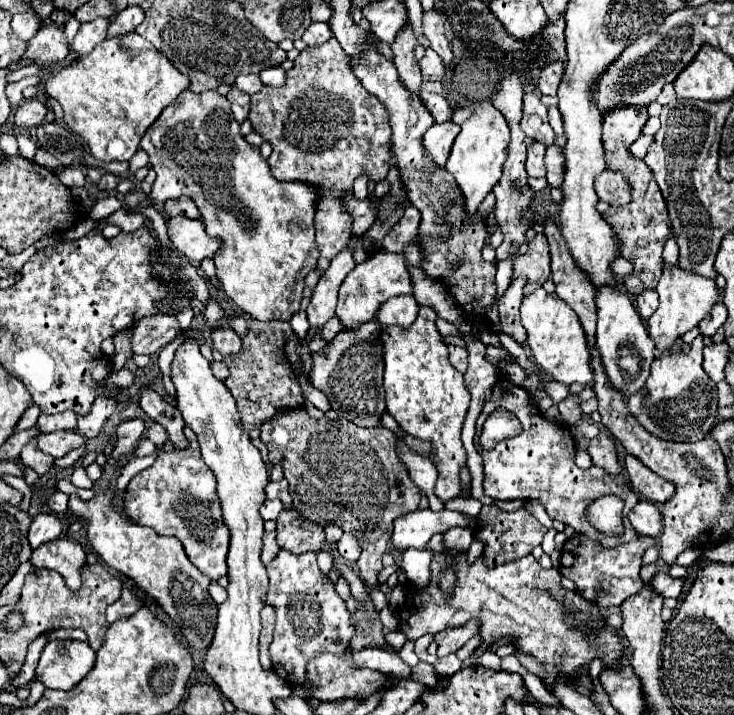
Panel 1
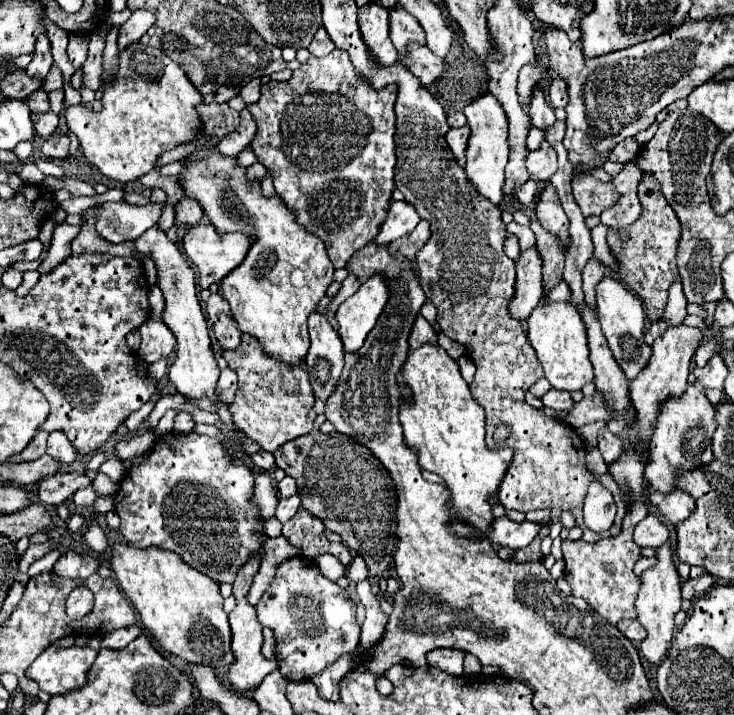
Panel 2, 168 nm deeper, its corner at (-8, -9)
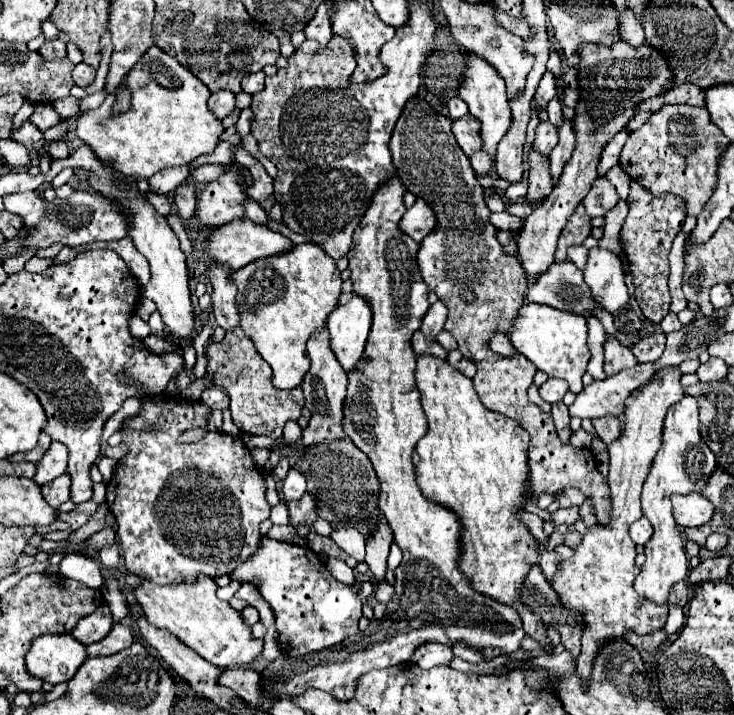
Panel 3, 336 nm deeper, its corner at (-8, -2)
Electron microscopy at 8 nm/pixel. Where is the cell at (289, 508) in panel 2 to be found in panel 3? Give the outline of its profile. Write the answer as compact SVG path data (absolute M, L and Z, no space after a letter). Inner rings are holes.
M290 468L288 476L284 478L284 500L296 500L306 492L306 478L298 468Z

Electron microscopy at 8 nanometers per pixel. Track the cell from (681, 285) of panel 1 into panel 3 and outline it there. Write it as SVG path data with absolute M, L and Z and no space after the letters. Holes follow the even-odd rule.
M676 366L664 368L640 392L634 392L626 400L624 432L618 440L608 444L608 452L610 452L608 486L610 486L610 500L612 500L610 524L590 528L588 534L582 536L582 542L576 548L576 554L562 562L562 568L554 578L554 588L556 592L560 592L564 608L580 612L584 620L582 652L576 662L584 690L590 684L592 662L598 656L602 646L606 646L612 640L626 638L624 636L626 630L634 630L640 636L660 630L664 628L668 618L666 604L664 606L654 604L634 590L634 580L640 568L636 568L634 564L636 544L630 540L628 528L636 518L642 518L642 508L640 508L642 484L662 444L664 416L670 406L674 406L676 402L684 398L680 376L682 374L678 372Z

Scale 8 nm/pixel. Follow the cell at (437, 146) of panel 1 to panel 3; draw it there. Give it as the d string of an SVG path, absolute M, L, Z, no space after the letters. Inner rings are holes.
M466 114L460 120L454 120L452 122L452 134L456 136L458 146L464 150L466 156L472 156L476 150L482 148L480 122L472 114Z

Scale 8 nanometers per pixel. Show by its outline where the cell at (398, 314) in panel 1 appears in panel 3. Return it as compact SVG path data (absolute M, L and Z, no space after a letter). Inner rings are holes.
M416 332L412 336L412 350L416 352L416 356L422 354L430 354L430 356L438 356L438 358L446 358L446 350L440 348L440 344L434 338L426 338L422 332Z

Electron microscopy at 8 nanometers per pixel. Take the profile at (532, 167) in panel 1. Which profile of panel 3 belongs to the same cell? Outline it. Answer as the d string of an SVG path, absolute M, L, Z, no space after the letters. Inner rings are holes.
M548 120L540 122L540 126L536 128L534 148L538 152L542 152L544 156L548 156L556 144L558 144L558 130L556 130L556 126L552 126Z

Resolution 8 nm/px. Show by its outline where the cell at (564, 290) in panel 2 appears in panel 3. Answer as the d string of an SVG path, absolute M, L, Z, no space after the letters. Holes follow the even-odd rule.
M570 260L552 262L550 268L538 276L526 292L526 300L534 304L552 306L562 312L594 316L598 302L584 284L584 274Z

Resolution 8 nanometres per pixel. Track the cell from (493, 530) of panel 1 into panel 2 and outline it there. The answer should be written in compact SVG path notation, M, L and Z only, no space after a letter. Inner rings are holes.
M542 525L540 527L540 535L536 535L536 539L524 547L524 549L518 549L514 551L512 555L512 563L526 563L526 561L542 561L542 551L540 551L540 541L548 535L548 525Z

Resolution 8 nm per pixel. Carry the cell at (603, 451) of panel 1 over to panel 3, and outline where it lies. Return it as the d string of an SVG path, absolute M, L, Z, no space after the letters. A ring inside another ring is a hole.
M602 416L602 418L594 418L592 420L594 428L596 428L596 436L602 438L606 444L614 442L620 436L620 422L616 416Z

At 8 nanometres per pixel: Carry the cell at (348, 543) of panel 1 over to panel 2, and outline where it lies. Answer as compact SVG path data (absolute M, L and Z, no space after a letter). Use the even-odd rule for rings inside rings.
M356 555L352 559L352 563L348 565L348 579L352 583L358 583L358 581L364 581L368 577L368 571L366 571L366 563L364 563L364 557L362 555Z

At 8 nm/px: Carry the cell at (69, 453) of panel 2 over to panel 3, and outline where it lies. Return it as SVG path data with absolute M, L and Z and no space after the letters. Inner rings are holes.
M52 442L50 450L42 456L40 462L36 462L34 482L38 486L44 486L44 484L52 482L54 478L62 476L66 472L66 462L68 462L68 450L62 448L62 444Z

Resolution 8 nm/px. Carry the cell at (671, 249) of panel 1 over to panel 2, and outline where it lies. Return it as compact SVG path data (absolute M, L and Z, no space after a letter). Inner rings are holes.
M680 277L670 285L670 297L668 297L668 307L664 311L664 319L668 323L680 323L684 321L686 317L686 297L684 297L684 291L682 291L682 283L680 283Z

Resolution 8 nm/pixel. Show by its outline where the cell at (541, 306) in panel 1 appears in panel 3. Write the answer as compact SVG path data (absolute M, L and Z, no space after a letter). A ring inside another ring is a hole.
M522 304L512 320L510 328L512 346L526 356L538 370L546 372L550 378L562 378L568 382L572 394L580 394L584 384L582 376L586 372L590 350L586 344L586 320L582 316L564 314L556 308L548 308L544 304Z

